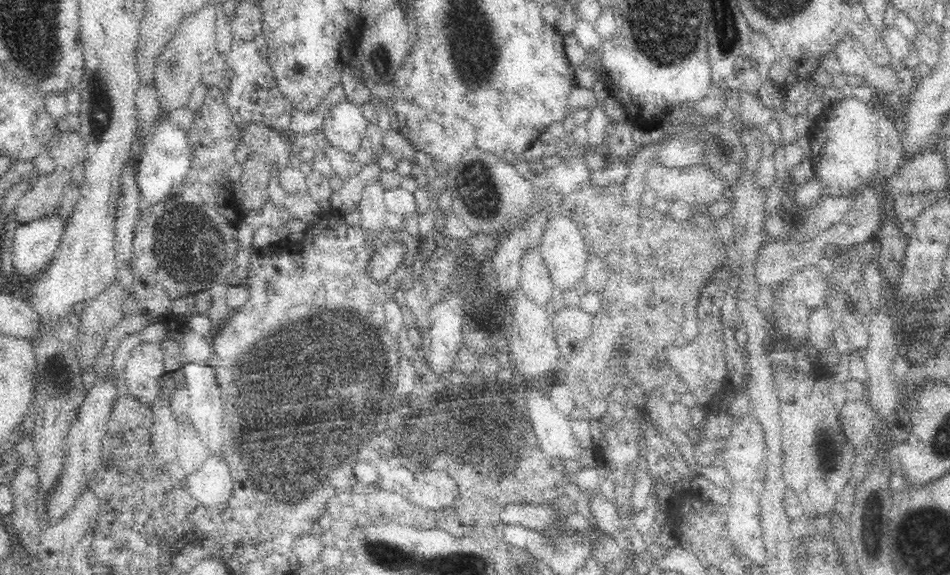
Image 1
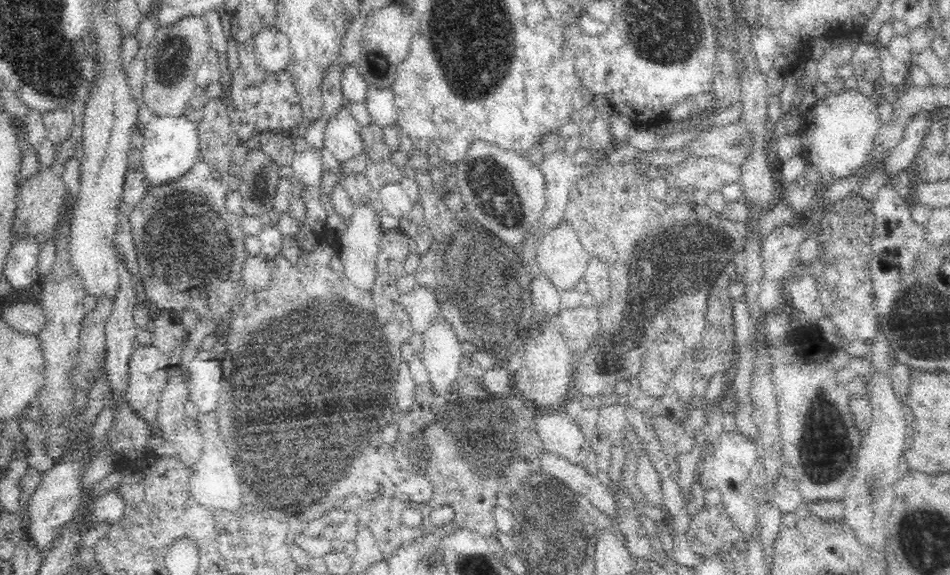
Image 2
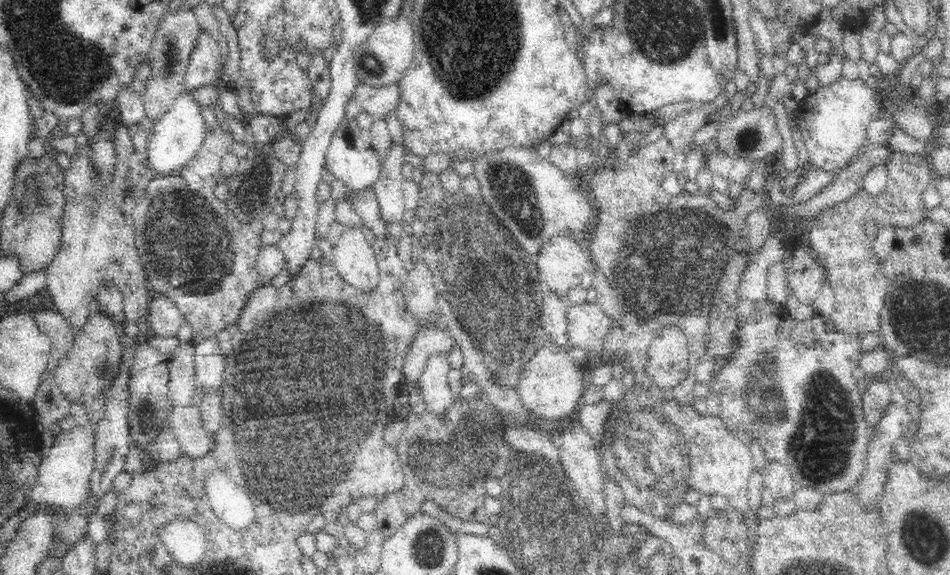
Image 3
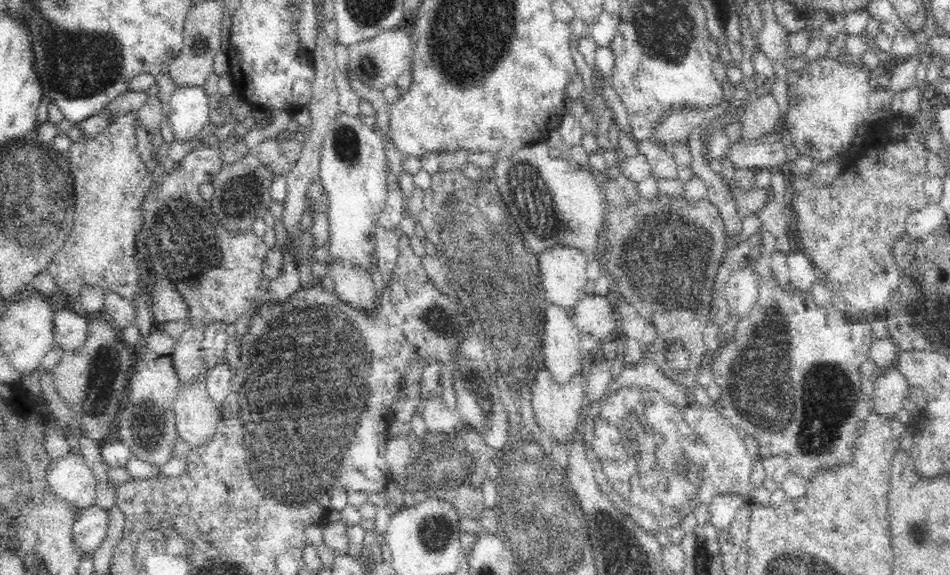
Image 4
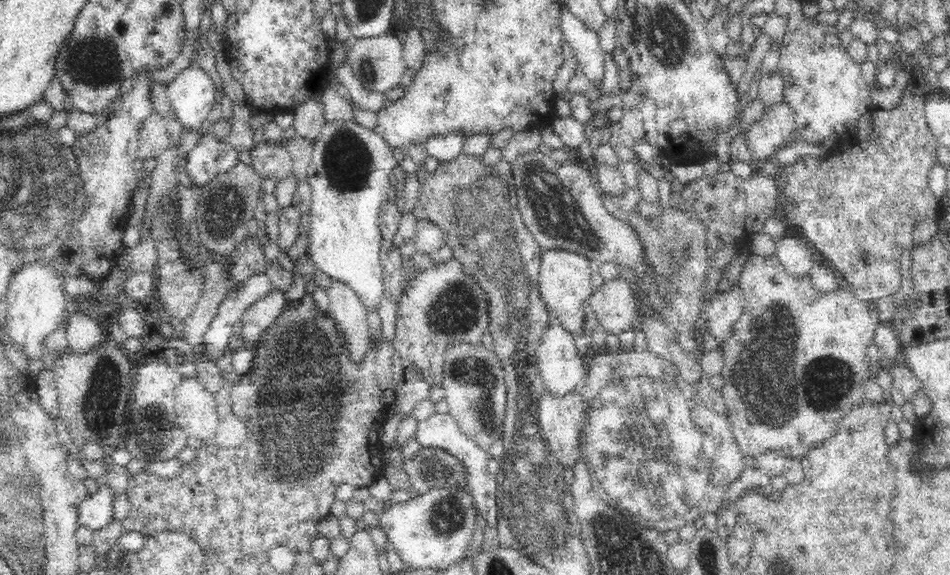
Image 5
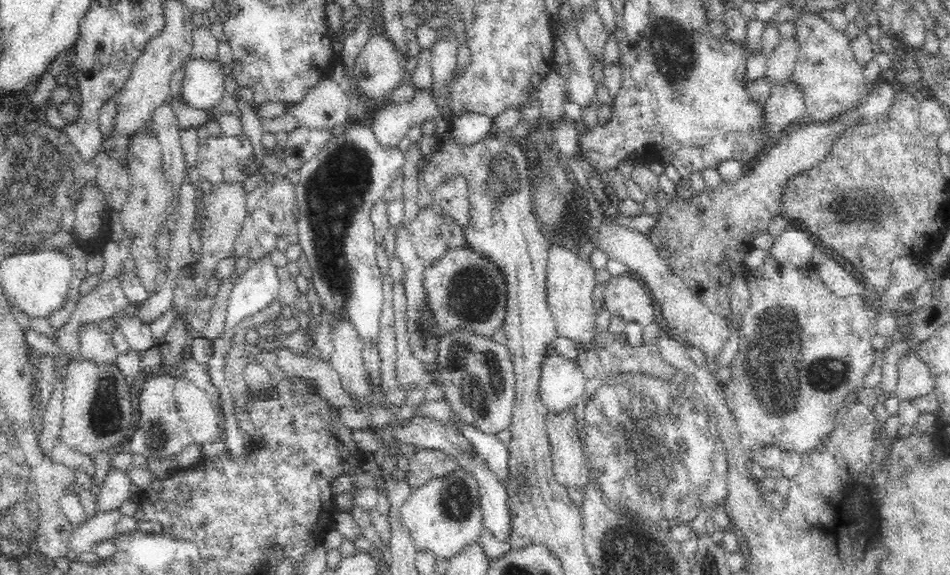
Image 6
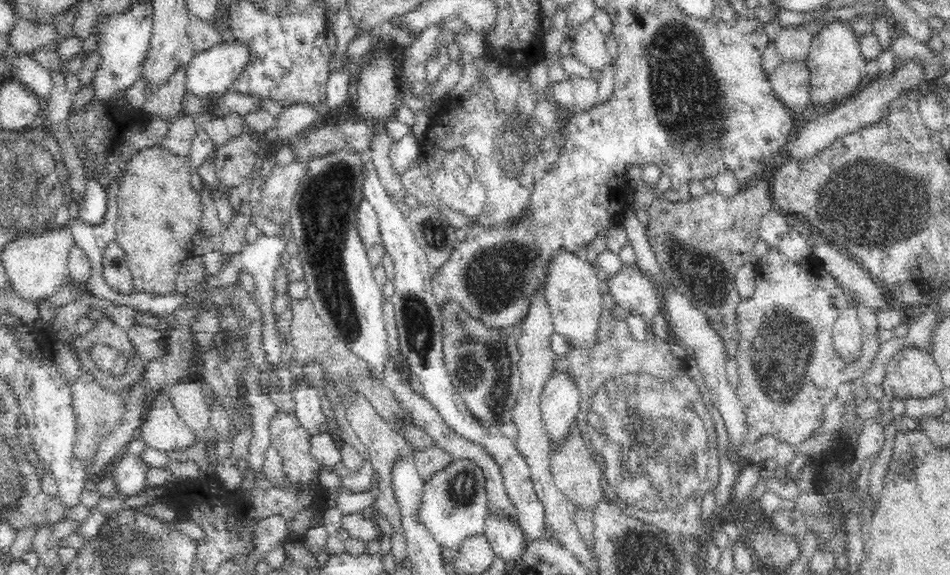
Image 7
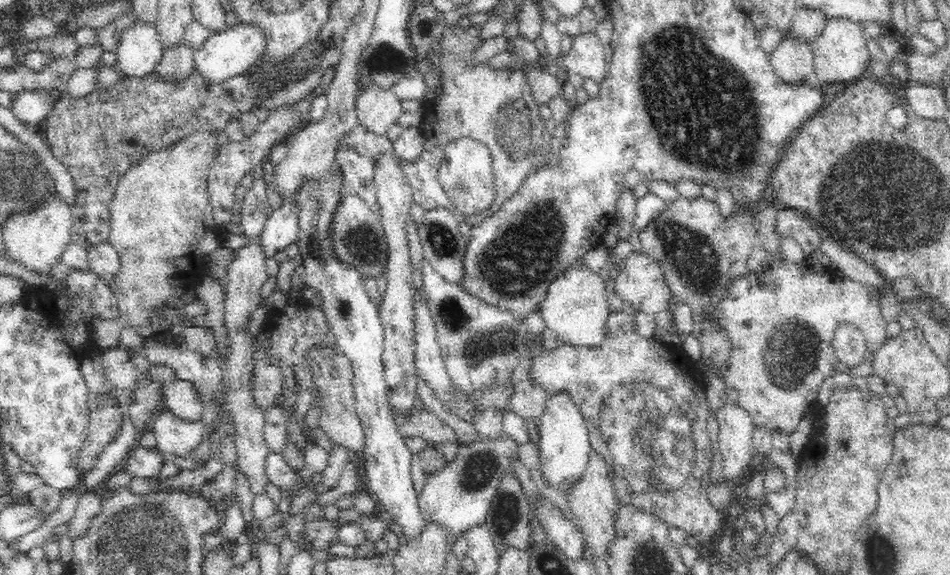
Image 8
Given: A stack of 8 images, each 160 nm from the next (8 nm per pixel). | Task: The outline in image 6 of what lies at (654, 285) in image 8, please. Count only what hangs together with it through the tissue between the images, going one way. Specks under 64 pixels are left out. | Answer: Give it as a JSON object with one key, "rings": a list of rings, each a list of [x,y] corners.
{"rings":[[[626,273],[622,276],[614,276],[605,284],[604,301],[606,310],[611,316],[620,318],[622,322],[634,323],[643,328],[658,320],[658,308],[654,304],[654,300],[645,288],[642,282],[638,281],[631,273]]]}

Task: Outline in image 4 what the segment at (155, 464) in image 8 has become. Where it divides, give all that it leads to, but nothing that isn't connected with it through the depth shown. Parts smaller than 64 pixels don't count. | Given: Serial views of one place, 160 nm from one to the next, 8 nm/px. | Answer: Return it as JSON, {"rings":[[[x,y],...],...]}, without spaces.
{"rings":[[[94,504],[90,508],[78,510],[72,525],[72,539],[79,549],[79,555],[94,554],[108,534],[108,511]]]}

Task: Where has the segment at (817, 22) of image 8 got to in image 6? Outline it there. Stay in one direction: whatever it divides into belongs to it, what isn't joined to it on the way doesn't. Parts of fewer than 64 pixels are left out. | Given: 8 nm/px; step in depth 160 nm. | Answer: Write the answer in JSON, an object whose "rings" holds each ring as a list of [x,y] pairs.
{"rings":[[[780,38],[779,43],[767,58],[765,79],[771,86],[784,86],[794,72],[797,60],[795,39]]]}

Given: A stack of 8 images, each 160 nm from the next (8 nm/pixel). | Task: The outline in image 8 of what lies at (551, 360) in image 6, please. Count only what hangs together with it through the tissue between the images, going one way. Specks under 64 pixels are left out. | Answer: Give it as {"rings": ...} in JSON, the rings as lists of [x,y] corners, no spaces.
{"rings":[[[566,392],[549,394],[545,402],[544,412],[539,418],[538,433],[540,433],[540,470],[544,484],[553,488],[562,488],[571,483],[584,472],[589,452],[589,432],[585,420],[573,399]]]}

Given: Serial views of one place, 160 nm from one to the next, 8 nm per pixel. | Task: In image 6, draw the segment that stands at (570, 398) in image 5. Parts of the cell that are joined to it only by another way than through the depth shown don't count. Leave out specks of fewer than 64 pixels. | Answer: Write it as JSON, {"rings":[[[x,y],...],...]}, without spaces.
{"rings":[[[575,407],[562,412],[546,411],[545,423],[551,444],[554,478],[558,483],[568,486],[583,486],[590,481],[586,457],[581,449],[580,436],[576,430],[577,414]]]}

